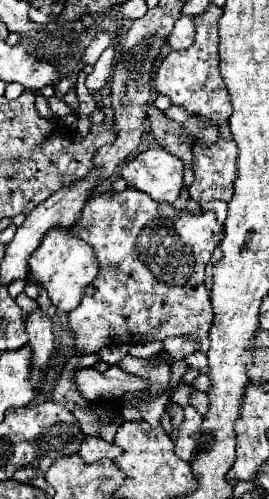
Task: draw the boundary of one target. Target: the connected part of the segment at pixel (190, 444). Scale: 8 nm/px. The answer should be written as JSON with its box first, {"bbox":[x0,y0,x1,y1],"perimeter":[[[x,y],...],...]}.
{"bbox":[175,405,205,461],"perimeter":[[[191,405],[185,407],[185,421],[181,423],[179,437],[175,441],[175,453],[177,453],[177,457],[181,457],[185,461],[191,461],[193,453],[197,451],[197,447],[203,445],[205,437],[199,433],[201,419],[203,417]]]}

